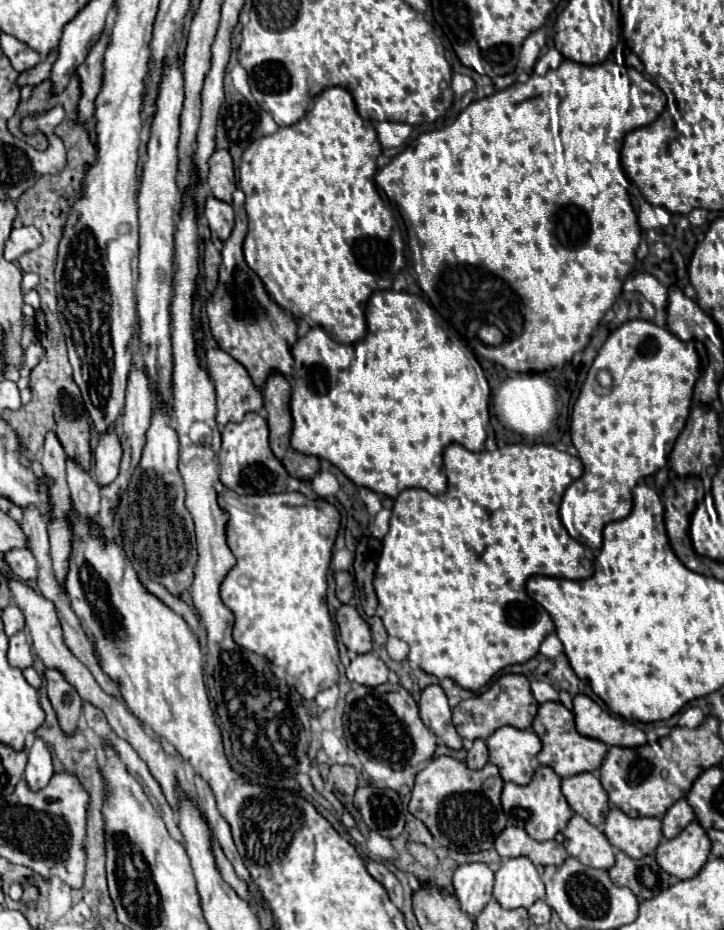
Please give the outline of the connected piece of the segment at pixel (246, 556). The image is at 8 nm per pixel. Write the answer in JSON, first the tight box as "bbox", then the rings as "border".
{"bbox":[219,490,340,700],"border":[[[225,490],[219,496],[219,506],[229,514],[225,536],[227,546],[237,558],[237,564],[221,584],[223,604],[235,614],[233,640],[249,652],[265,656],[277,678],[283,678],[295,686],[305,700],[313,700],[321,690],[335,686],[339,680],[339,670],[335,664],[339,650],[335,628],[325,604],[325,594],[331,550],[340,528],[340,514],[335,506],[325,500],[308,499],[299,492],[239,496],[233,490]]]}

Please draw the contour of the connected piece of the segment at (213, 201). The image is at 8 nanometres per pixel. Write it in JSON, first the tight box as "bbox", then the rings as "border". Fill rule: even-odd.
{"bbox":[203,196,233,240],"border":[[[209,196],[203,214],[209,222],[211,232],[215,232],[219,236],[219,240],[227,240],[231,230],[233,230],[233,208],[231,208],[231,204]]]}

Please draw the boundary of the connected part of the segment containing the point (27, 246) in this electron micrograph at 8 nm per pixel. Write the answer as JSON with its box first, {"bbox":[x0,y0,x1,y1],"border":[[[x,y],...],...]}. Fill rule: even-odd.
{"bbox":[5,226,41,262],"border":[[[27,226],[27,228],[13,228],[11,230],[11,236],[5,244],[5,258],[15,262],[21,254],[29,252],[29,250],[35,250],[39,244],[41,244],[41,234],[37,228],[33,226]]]}

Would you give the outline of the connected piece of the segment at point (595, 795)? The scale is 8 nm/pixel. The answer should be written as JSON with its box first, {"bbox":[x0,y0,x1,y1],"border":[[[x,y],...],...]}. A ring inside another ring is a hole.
{"bbox":[561,772,609,826],"border":[[[589,772],[575,774],[571,778],[565,778],[561,782],[561,788],[569,806],[589,824],[601,826],[605,822],[605,816],[609,812],[609,798],[599,778]]]}

